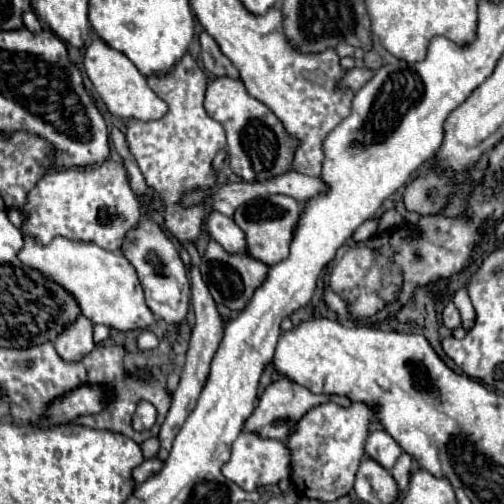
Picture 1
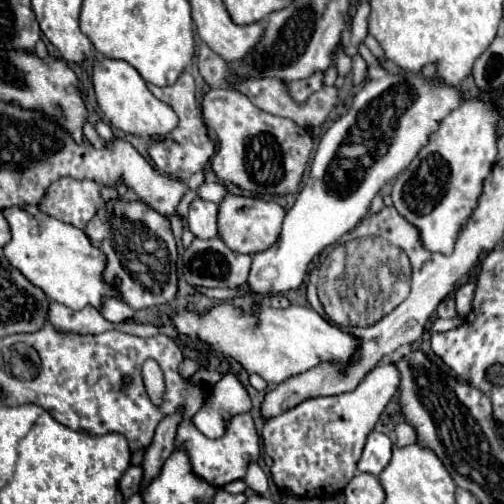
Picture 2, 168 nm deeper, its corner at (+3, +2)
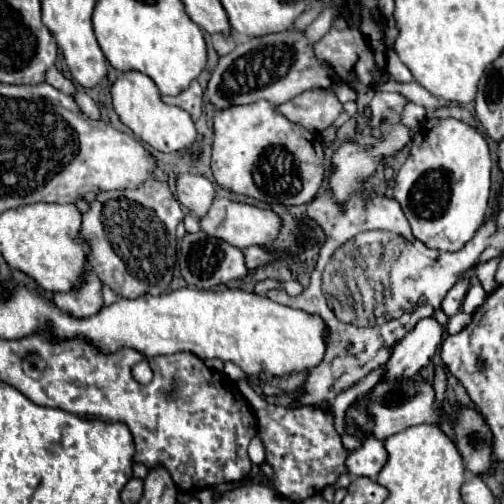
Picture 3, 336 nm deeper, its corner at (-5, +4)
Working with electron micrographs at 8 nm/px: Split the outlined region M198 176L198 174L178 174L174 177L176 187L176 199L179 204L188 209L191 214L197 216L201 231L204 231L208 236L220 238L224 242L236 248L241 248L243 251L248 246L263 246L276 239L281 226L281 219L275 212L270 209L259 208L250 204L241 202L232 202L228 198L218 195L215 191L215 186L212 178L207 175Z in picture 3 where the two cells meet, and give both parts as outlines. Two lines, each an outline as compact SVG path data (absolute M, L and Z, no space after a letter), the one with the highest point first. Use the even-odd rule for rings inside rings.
M178 174L174 177L176 187L176 199L179 204L188 209L191 214L197 218L203 218L219 192L215 191L212 178L207 175L198 176L198 174Z
M221 195L215 196L208 213L203 218L198 218L198 222L202 228L201 231L204 231L208 236L220 238L220 240L224 240L236 248L241 248L243 251L248 246L263 246L263 244L275 240L281 226L281 219L272 210L264 210L241 202L232 202Z

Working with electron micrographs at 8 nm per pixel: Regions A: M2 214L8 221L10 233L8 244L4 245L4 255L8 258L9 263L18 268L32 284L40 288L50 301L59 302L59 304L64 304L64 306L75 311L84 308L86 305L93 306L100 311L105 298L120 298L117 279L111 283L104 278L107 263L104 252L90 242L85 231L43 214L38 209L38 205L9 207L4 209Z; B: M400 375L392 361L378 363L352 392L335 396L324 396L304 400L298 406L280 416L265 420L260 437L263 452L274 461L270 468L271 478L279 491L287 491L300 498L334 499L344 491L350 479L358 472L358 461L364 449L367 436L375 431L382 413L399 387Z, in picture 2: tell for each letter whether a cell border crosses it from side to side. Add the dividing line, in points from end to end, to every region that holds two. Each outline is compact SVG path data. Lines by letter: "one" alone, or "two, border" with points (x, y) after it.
A: one
B: one

